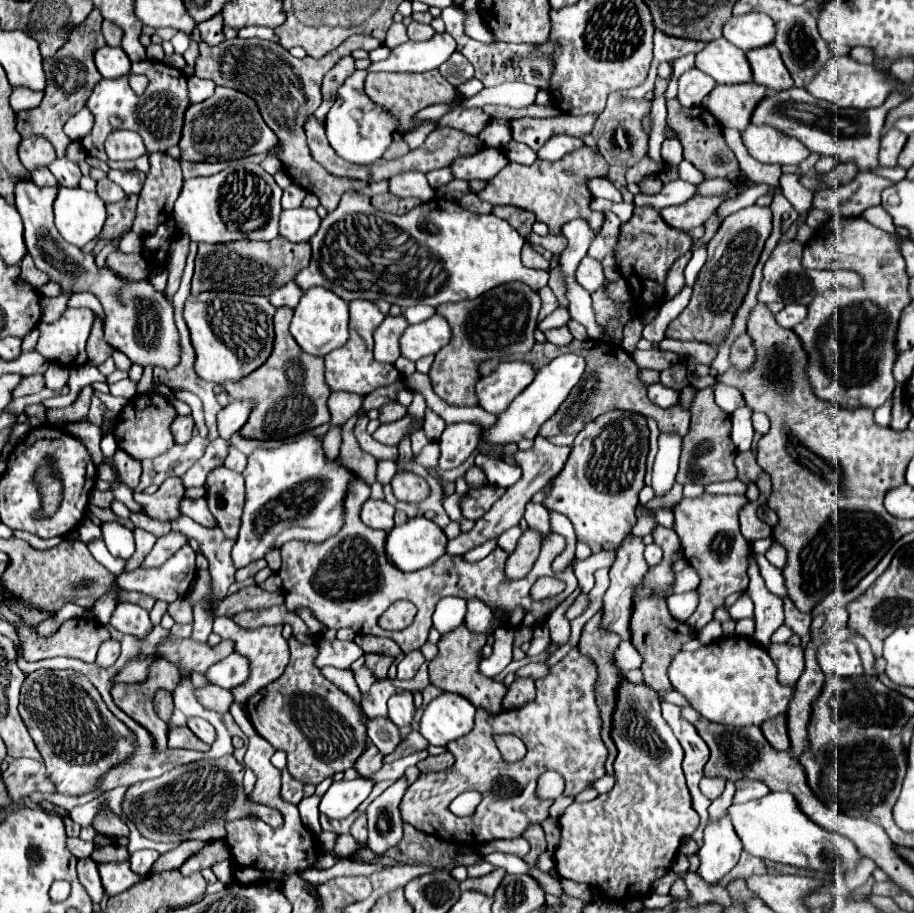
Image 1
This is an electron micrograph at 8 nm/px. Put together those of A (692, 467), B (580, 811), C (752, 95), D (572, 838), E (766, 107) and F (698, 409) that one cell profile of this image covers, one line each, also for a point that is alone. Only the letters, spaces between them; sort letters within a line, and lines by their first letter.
A F
B D
C
E

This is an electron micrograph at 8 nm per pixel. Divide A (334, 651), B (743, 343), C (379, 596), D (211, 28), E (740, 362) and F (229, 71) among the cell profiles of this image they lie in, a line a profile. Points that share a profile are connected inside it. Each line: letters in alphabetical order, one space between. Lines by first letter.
A
B E
C
D
F

